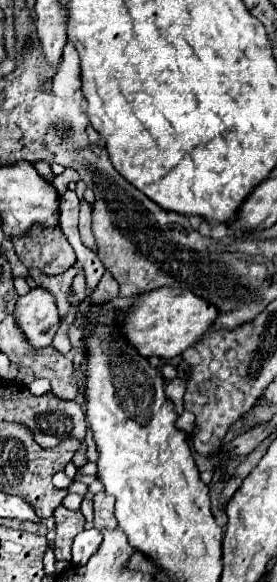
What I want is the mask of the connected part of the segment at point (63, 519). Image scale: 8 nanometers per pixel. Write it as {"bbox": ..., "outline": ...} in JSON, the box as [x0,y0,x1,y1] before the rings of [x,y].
{"bbox":[53,506,85,562],"outline":[[[59,506],[53,514],[55,518],[55,558],[63,562],[71,562],[71,544],[73,538],[83,530],[85,518],[81,512],[71,512],[65,506]]]}

